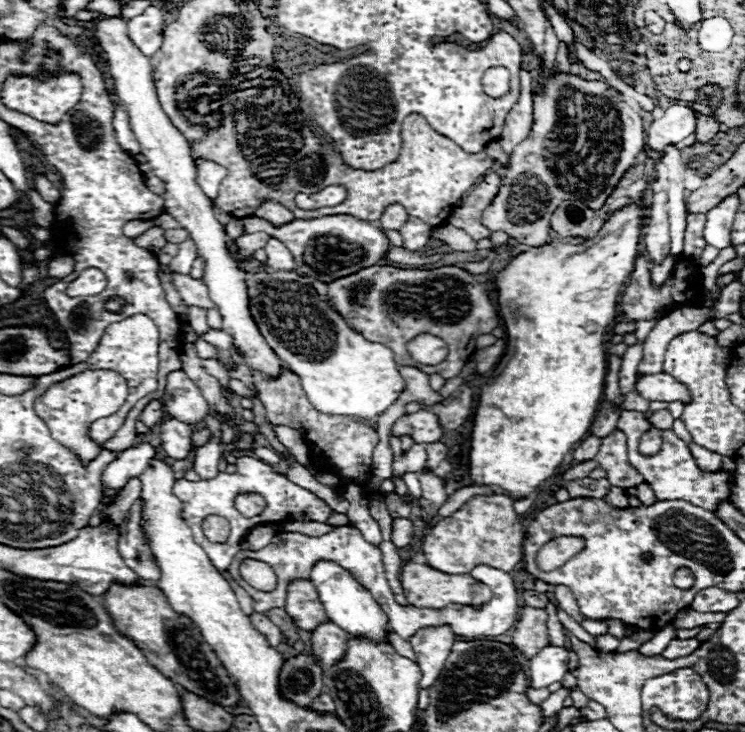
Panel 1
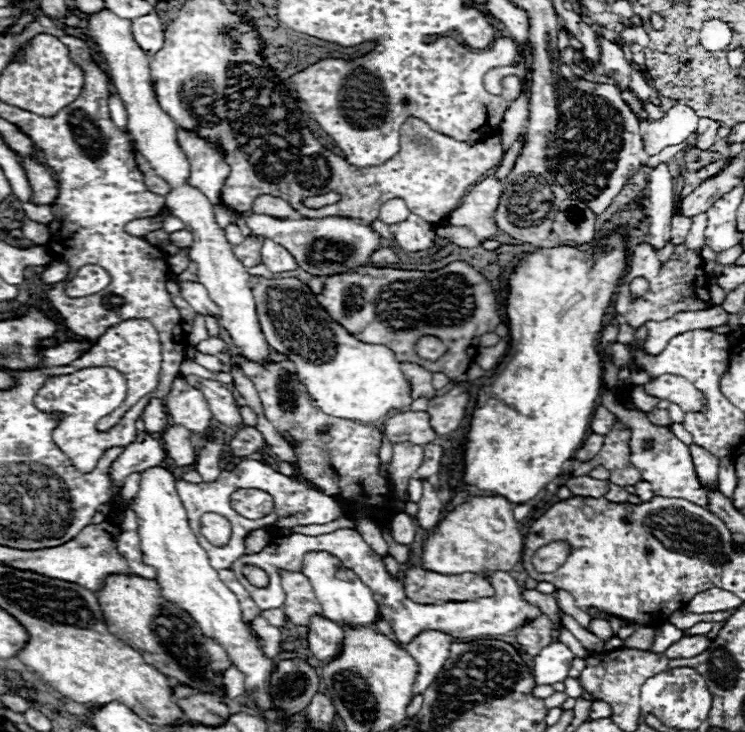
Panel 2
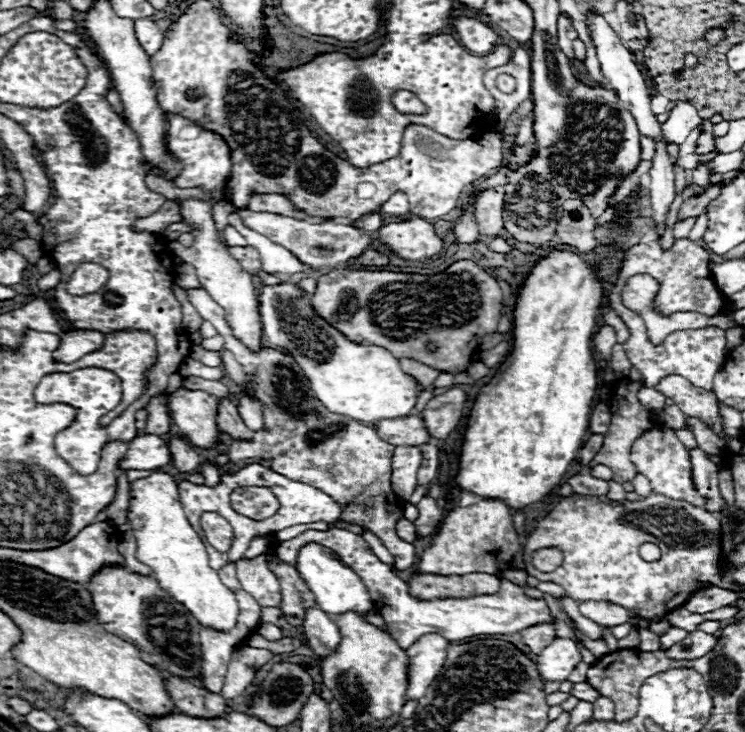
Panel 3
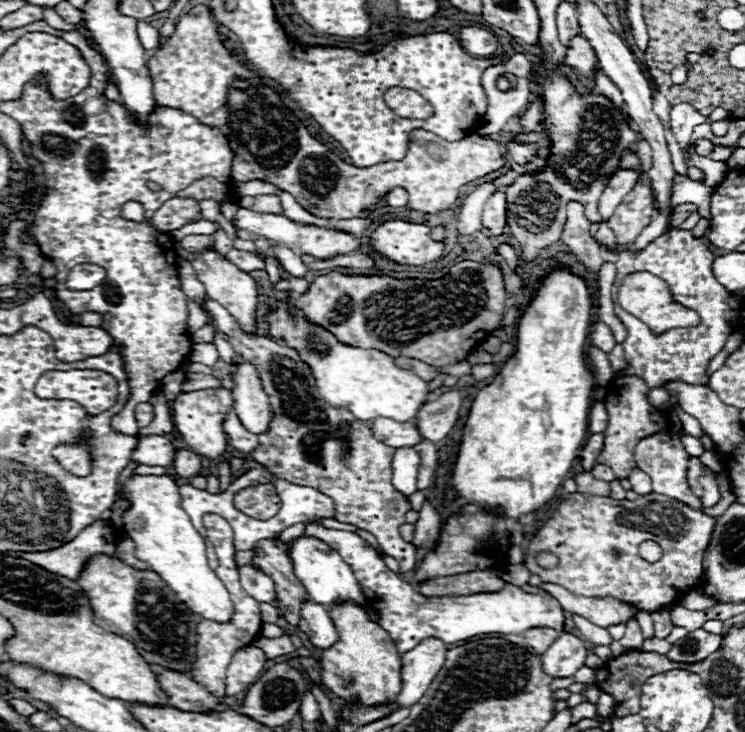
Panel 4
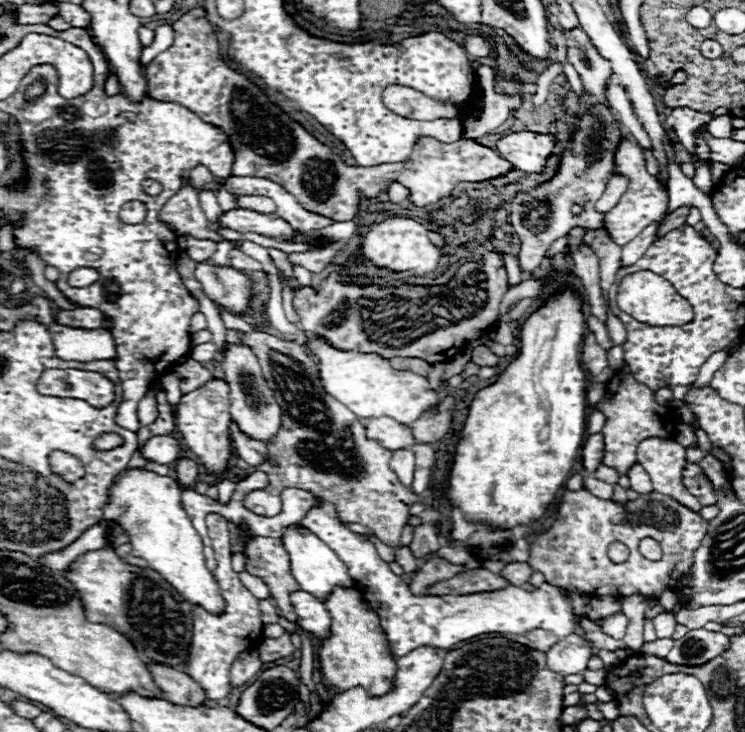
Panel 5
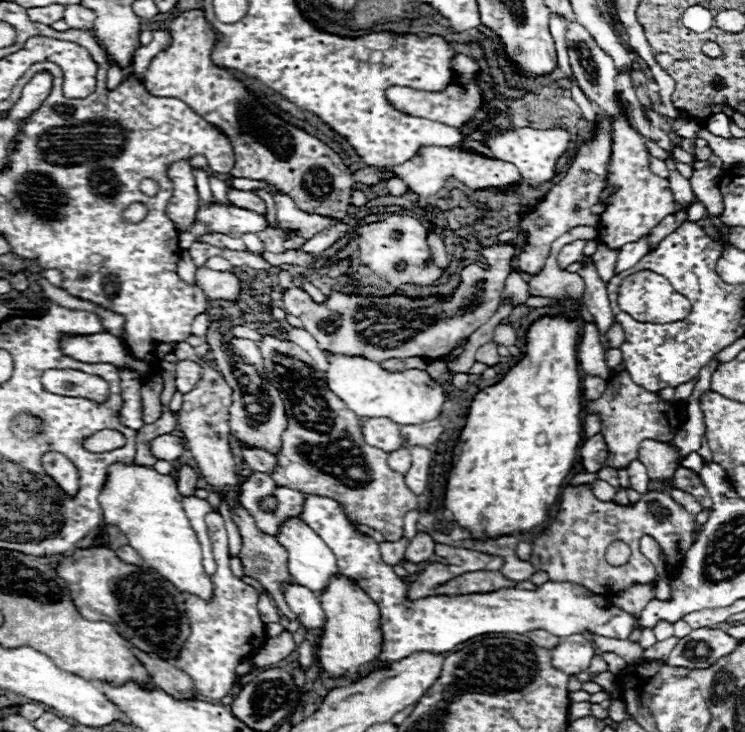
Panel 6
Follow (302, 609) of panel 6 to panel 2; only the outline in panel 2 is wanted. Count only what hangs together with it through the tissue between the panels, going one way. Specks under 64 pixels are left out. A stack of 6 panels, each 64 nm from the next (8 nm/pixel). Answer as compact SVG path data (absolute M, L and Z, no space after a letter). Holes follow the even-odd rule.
M314 614L310 618L308 648L318 660L328 662L328 660L336 658L340 654L342 640L344 640L344 632L336 622L332 622L320 614Z

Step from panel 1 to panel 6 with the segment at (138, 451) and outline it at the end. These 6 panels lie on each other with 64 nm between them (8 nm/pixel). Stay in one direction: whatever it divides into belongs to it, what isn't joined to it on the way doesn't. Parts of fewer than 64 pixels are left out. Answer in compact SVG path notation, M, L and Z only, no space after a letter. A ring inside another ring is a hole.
M164 434L164 436L158 436L154 438L152 442L152 454L158 458L158 460L176 460L182 456L184 452L184 440L178 438L178 436L172 436L172 434Z

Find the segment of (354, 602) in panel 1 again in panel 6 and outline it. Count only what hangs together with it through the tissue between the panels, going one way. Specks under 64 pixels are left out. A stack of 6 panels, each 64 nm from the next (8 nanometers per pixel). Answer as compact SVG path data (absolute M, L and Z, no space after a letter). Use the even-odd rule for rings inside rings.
M288 518L280 524L280 530L276 534L276 540L284 546L284 550L288 552L288 572L290 576L310 588L312 592L322 592L328 586L330 576L340 574L336 568L336 556L334 552L326 546L326 542L300 518Z

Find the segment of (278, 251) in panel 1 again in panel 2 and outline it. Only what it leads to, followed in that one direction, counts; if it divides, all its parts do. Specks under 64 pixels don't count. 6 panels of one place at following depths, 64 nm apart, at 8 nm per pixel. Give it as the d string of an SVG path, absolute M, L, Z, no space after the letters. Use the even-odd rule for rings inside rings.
M264 238L260 252L262 252L264 266L270 272L274 272L274 274L278 274L278 272L290 272L290 270L296 270L298 268L294 256L284 246L272 242L270 238Z

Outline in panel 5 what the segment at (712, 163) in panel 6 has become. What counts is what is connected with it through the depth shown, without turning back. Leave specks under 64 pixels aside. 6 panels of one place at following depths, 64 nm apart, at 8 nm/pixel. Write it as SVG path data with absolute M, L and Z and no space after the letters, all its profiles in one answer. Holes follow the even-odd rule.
M692 160L692 164L694 164L694 168L696 168L696 176L692 178L692 182L696 184L696 188L700 188L702 192L706 192L706 194L714 194L712 190L714 190L714 182L712 182L712 166L710 164L702 164L702 162L694 162Z

